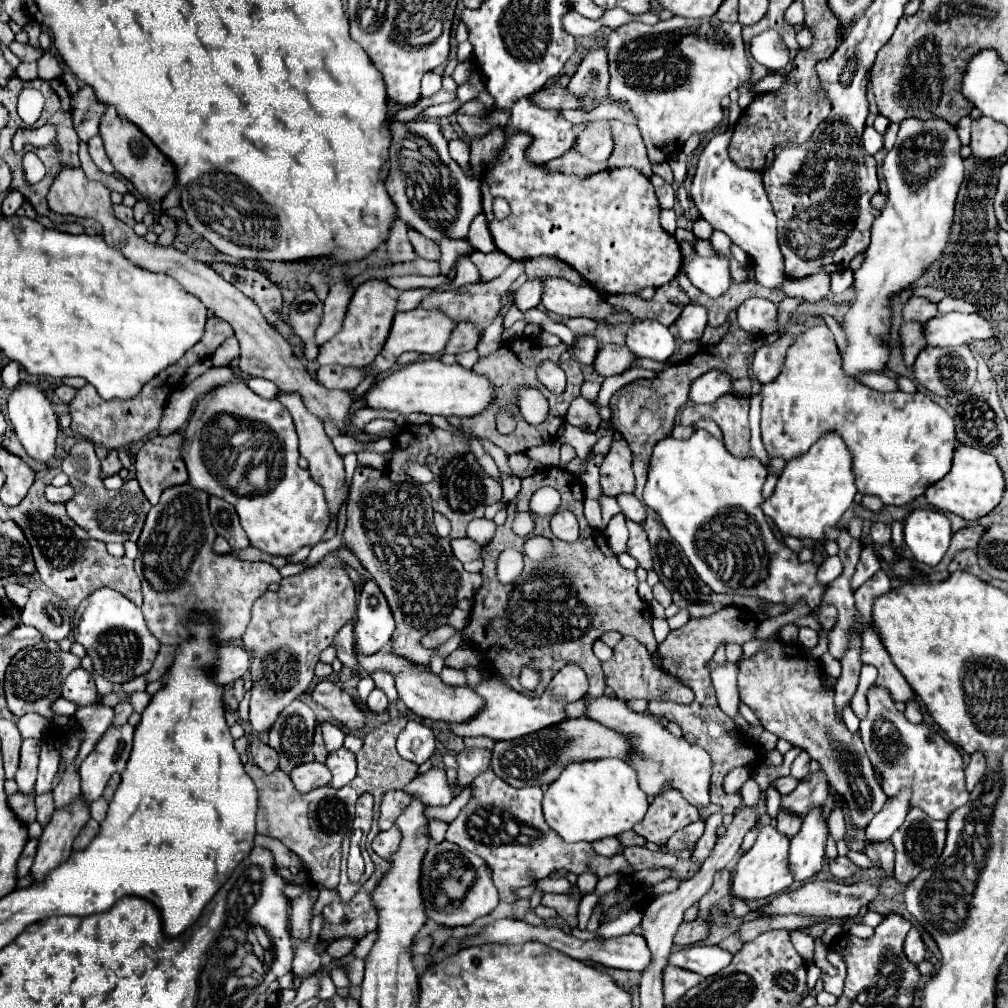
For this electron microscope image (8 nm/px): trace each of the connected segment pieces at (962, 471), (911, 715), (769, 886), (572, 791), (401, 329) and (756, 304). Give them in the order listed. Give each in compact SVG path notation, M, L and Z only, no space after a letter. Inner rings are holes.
M959 444L955 448L953 466L951 466L949 474L943 476L939 482L931 484L925 490L925 498L927 498L927 502L931 502L931 506L935 506L943 512L945 510L953 512L965 520L979 520L981 516L985 516L999 504L1003 486L1005 486L1005 482L1003 482L999 464L991 454L987 454L979 448L967 446L967 444Z
M907 702L907 708L905 708L905 718L909 722L923 722L923 714L921 714L921 704L919 702Z
M761 826L759 836L751 850L747 850L733 874L733 894L737 898L757 900L757 898L769 898L775 894L785 892L795 882L789 866L789 838L783 836L775 826Z
M619 758L571 764L543 796L545 820L565 842L595 842L609 836L619 836L641 822L645 812L647 794L639 786L637 772L629 762Z
M421 306L409 310L409 312L397 312L395 318L393 318L393 326L391 326L391 332L381 348L381 352L377 354L373 366L379 374L387 372L395 360L403 354L403 352L409 352L409 350L415 350L415 352L421 352L421 354L437 354L437 352L443 352L445 348L445 342L449 340L449 334L451 330L455 328L455 322L449 320L443 312L439 310L425 310Z
M747 298L737 308L737 324L749 334L777 332L777 306L765 298Z

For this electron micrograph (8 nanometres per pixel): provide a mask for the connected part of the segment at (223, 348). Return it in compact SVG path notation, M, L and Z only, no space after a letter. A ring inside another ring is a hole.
M231 336L215 350L215 354L211 356L211 362L213 362L213 366L225 366L227 362L235 360L237 356L239 356L239 340L235 336Z

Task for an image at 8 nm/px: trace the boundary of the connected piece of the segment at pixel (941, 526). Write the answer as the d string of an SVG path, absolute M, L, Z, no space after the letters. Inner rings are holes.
M917 508L907 516L903 534L915 560L937 566L949 548L951 524L943 512Z

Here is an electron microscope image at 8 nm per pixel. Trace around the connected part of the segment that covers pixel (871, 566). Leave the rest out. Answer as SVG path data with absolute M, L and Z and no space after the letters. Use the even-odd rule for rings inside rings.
M863 544L863 546L861 546L861 560L859 560L857 570L855 570L855 576L853 576L853 580L851 580L851 582L853 582L853 588L857 590L859 584L867 582L879 568L881 568L881 560L879 560L877 552L875 552L871 546Z

